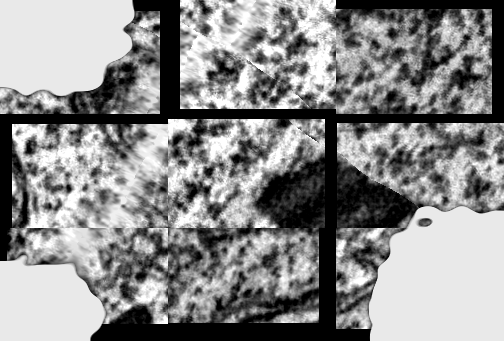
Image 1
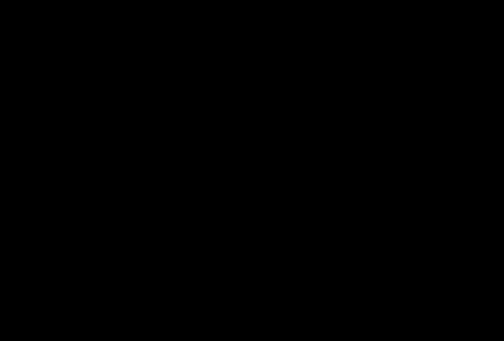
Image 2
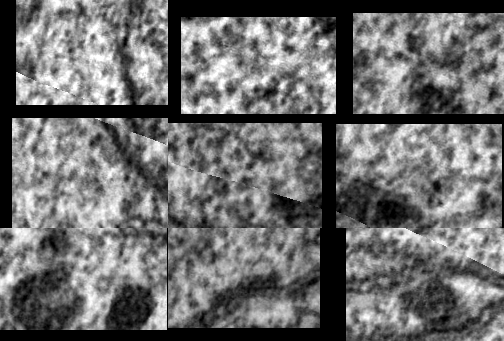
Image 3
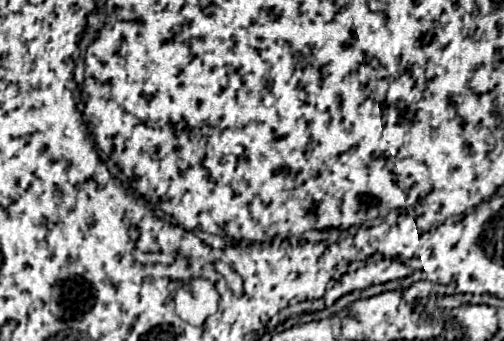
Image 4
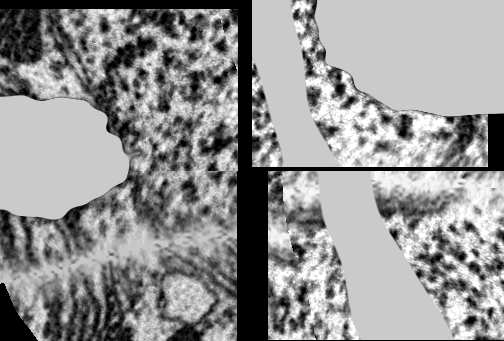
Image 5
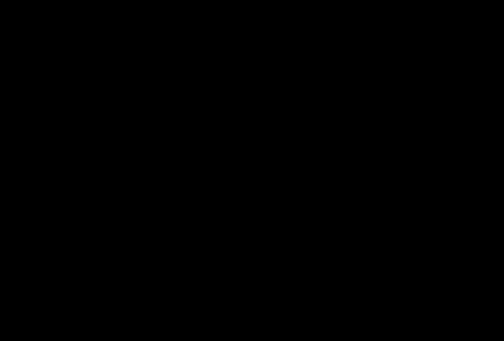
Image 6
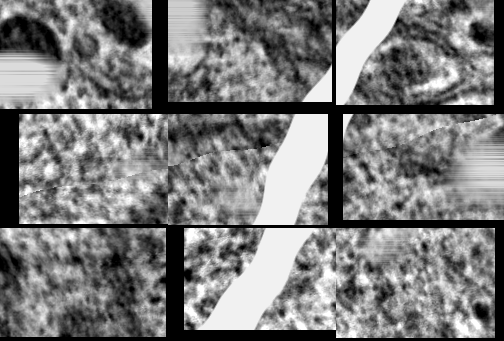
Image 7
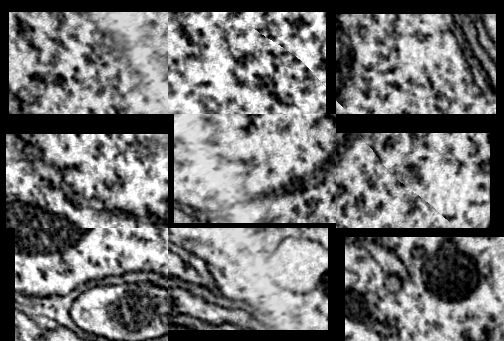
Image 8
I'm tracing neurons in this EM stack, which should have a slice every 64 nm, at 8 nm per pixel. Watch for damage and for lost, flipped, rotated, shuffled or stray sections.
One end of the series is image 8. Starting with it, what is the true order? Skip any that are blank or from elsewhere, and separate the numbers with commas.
8, 7, 5, 4, 3, 1

